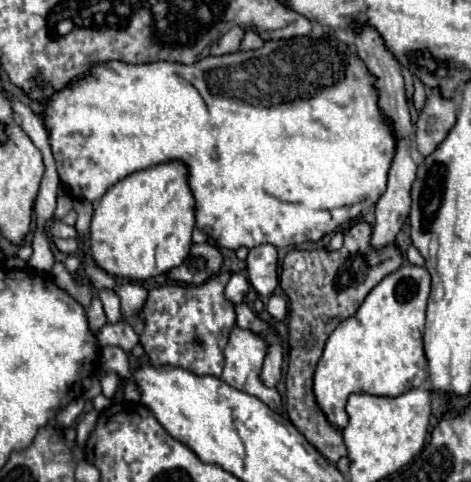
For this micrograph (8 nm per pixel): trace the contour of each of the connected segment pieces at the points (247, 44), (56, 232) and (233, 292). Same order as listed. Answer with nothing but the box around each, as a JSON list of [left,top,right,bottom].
[[241,32,263,50],[49,220,77,238],[225,274,247,304]]

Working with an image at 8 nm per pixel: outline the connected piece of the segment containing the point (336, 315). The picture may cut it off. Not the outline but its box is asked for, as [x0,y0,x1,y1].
[279,222,403,464]

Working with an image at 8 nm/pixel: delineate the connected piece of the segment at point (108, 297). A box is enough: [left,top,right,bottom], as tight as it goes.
[97,288,125,324]

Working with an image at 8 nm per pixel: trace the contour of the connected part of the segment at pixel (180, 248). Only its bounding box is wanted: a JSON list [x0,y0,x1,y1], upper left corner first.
[89,162,195,280]

